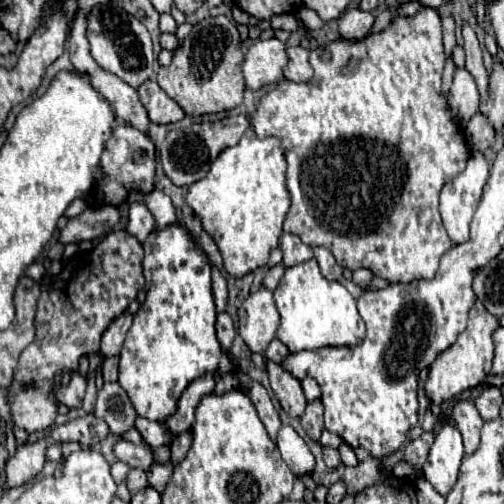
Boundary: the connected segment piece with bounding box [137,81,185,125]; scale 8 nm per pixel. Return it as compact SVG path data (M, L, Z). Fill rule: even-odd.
M145 81L137 89L137 93L153 123L169 125L169 123L177 123L185 117L183 109L171 97L167 97L167 93L157 85L157 81Z

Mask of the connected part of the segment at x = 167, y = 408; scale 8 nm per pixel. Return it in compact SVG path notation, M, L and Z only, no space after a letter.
M179 223L155 229L143 243L143 275L145 275L145 301L133 315L133 325L127 333L125 345L119 355L119 385L127 391L137 413L149 421L165 421L173 415L173 409L183 389L197 377L213 373L221 361L221 345L215 337L215 301L211 287L213 265L209 255L199 247L197 239L191 237L189 229Z

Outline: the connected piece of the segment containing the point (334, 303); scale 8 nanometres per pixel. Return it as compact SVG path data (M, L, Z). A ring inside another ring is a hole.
M315 259L285 269L285 275L273 295L281 315L277 339L283 341L291 353L327 345L357 345L365 337L365 323L357 311L353 295L339 281L327 281Z

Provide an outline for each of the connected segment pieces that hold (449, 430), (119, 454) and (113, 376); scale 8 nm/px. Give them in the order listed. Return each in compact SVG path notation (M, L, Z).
M445 423L441 431L435 437L435 443L427 455L427 461L423 465L423 477L435 487L437 493L445 497L449 489L455 485L461 459L463 459L463 441L461 433Z
M119 439L113 445L113 453L119 461L127 463L129 467L141 467L149 469L153 465L153 451L149 445L133 445L125 439Z
M117 357L103 359L103 379L117 381Z

